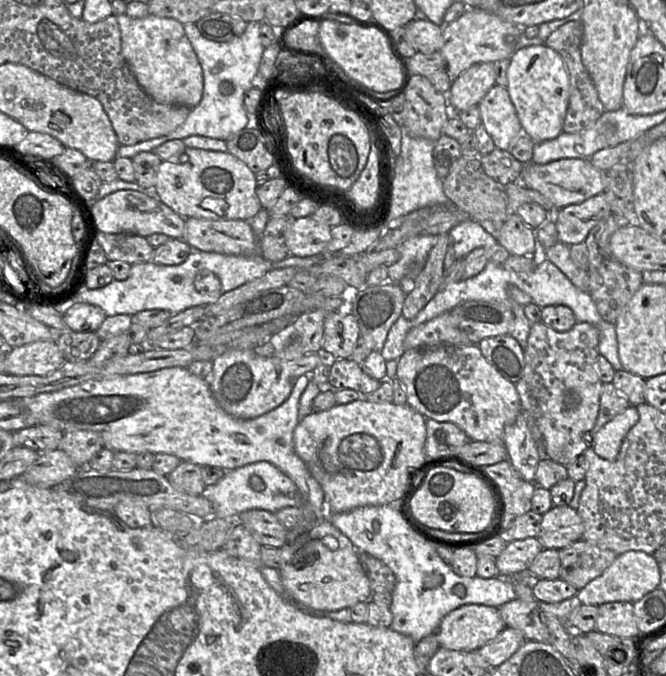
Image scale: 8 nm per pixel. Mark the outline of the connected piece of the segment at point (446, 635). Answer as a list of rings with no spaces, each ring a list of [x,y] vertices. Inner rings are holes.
[[[466,604],[448,613],[435,633],[442,648],[476,651],[496,638],[505,628],[498,608]]]

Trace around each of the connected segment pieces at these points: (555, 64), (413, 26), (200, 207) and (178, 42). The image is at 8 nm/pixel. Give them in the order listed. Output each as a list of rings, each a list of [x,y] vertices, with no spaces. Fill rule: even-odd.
[[[546,44],[523,47],[510,58],[507,80],[507,91],[523,132],[535,143],[559,136],[570,96],[569,76],[561,56]]]
[[[414,19],[405,28],[408,40],[416,52],[429,54],[440,50],[443,27],[429,20]]]
[[[186,147],[173,162],[162,161],[154,190],[159,199],[186,218],[250,221],[262,205],[256,193],[256,174],[227,152]],[[218,205],[223,205],[223,211]]]
[[[124,13],[117,16],[117,21],[122,55],[142,89],[159,103],[196,107],[203,94],[203,71],[184,25],[175,19],[151,14],[138,19]]]

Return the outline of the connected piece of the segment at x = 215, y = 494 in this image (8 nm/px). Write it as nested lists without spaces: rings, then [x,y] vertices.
[[[259,461],[227,470],[224,477],[213,486],[208,486],[206,495],[214,508],[214,516],[234,519],[247,510],[259,509],[275,513],[286,507],[301,507],[302,495],[295,483],[275,465]]]

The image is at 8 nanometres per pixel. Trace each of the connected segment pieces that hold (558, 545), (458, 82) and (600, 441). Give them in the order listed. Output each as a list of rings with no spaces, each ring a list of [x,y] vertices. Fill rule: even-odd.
[[[554,506],[542,516],[538,539],[545,549],[562,549],[582,539],[584,522],[577,510]]]
[[[492,62],[472,65],[451,84],[447,93],[451,112],[461,112],[479,105],[494,85],[496,83]]]
[[[630,405],[625,411],[616,415],[594,436],[593,449],[595,453],[603,459],[615,460],[625,436],[638,420],[639,412],[636,406]]]

